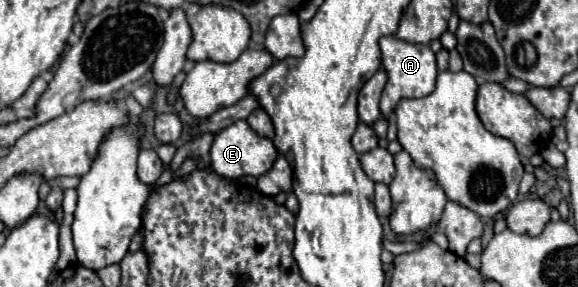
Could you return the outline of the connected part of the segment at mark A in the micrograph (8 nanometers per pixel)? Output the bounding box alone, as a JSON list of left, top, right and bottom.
[380,35,438,119]

